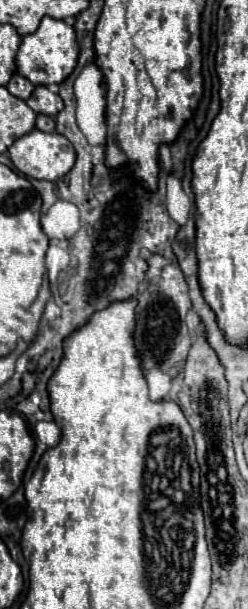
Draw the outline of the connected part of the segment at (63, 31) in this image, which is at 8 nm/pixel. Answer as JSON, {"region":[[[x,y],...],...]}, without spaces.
{"region":[[[44,17],[38,31],[22,37],[22,43],[16,55],[18,73],[24,75],[34,85],[62,83],[74,71],[76,61],[78,61],[78,41],[76,41],[74,27],[52,17]]]}

